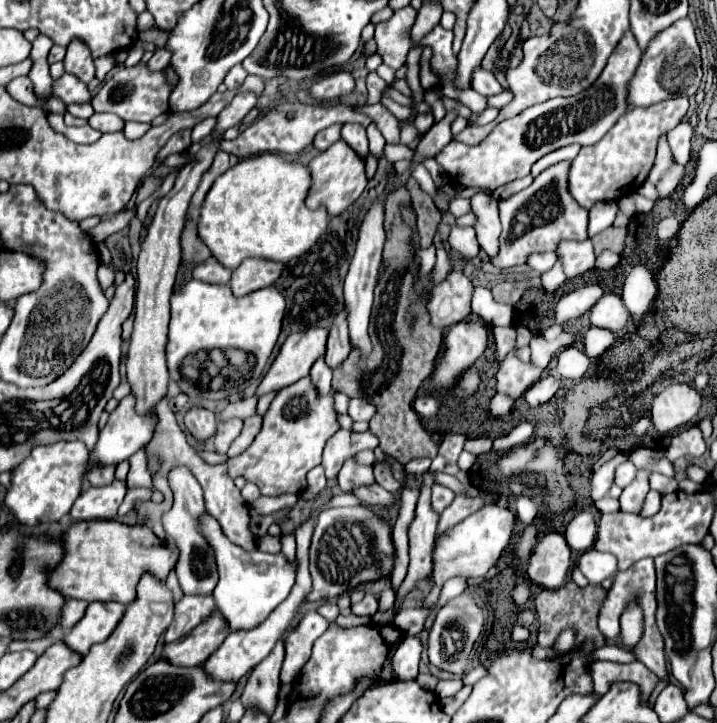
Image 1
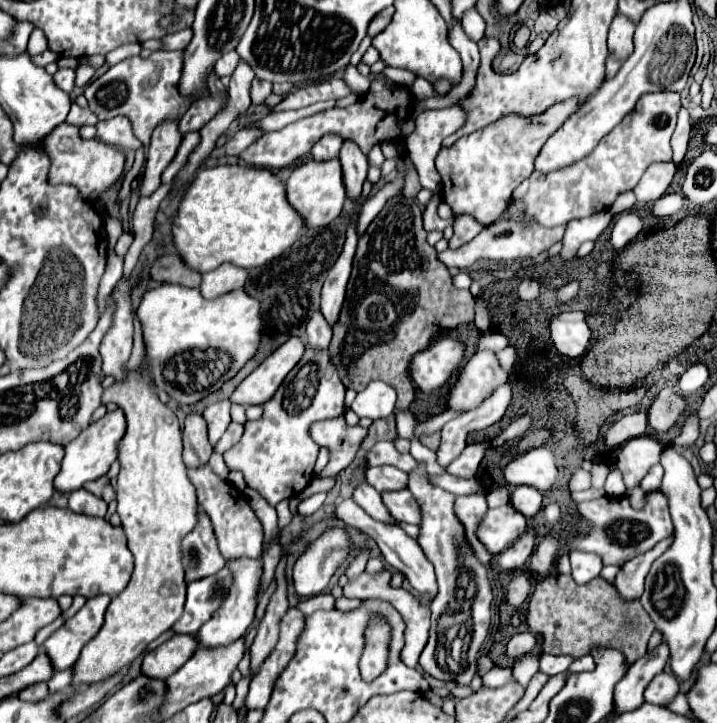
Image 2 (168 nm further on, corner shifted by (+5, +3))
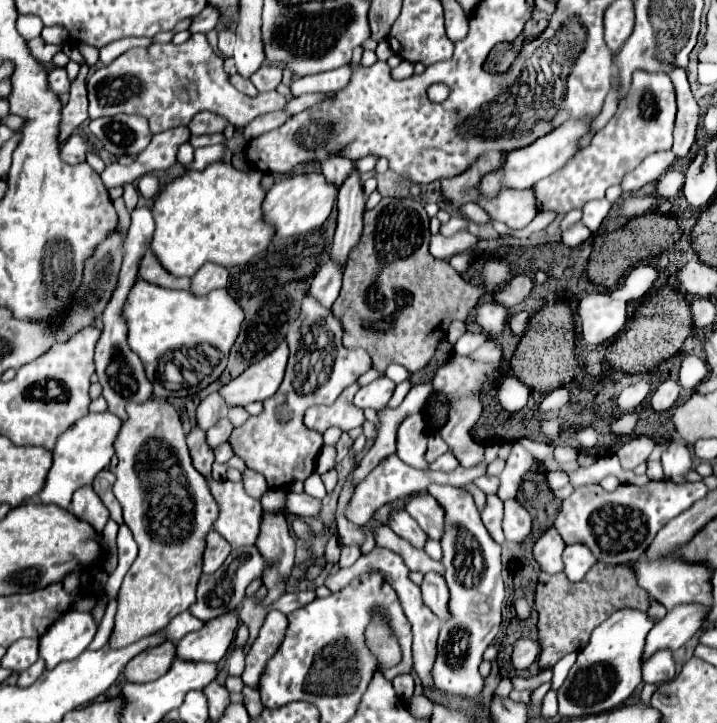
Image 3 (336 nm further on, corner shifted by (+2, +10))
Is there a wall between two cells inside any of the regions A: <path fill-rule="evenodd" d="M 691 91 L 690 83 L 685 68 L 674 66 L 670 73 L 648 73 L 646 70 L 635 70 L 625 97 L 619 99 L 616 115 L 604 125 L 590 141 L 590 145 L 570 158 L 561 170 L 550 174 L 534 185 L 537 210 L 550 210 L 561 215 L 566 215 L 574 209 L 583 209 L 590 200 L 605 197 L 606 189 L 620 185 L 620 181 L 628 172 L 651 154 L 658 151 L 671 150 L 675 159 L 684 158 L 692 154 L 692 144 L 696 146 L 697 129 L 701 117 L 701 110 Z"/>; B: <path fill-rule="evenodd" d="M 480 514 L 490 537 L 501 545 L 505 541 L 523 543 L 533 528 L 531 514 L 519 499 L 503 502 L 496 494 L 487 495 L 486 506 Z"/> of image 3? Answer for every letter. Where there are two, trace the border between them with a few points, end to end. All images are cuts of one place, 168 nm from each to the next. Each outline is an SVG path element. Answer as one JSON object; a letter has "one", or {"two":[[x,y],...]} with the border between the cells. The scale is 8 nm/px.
{"A":{"two":[[668,73],[667,76],[673,85],[676,104],[671,149]]},"B":{"two":[[503,502],[504,511],[501,527],[505,540]]}}

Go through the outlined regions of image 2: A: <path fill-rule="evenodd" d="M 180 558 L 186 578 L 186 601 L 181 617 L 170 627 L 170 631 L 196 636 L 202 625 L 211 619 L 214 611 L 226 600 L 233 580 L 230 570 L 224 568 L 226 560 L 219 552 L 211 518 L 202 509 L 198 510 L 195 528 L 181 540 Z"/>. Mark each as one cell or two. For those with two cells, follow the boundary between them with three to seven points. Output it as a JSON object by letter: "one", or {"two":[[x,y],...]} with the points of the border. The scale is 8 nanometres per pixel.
{"A":{"two":[[224,568],[209,576],[198,578],[186,584]]}}

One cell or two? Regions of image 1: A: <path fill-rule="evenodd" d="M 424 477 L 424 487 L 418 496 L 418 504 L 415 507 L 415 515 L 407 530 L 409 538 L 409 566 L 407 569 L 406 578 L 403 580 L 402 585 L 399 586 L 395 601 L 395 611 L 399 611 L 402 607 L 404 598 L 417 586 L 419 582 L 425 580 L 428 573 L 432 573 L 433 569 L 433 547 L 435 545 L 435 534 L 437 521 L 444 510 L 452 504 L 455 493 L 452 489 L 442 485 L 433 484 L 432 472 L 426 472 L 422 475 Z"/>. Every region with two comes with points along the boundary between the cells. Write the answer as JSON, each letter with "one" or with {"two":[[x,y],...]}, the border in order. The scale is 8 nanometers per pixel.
{"A":{"two":[[433,484],[430,487],[430,504],[432,509],[439,515]]}}

